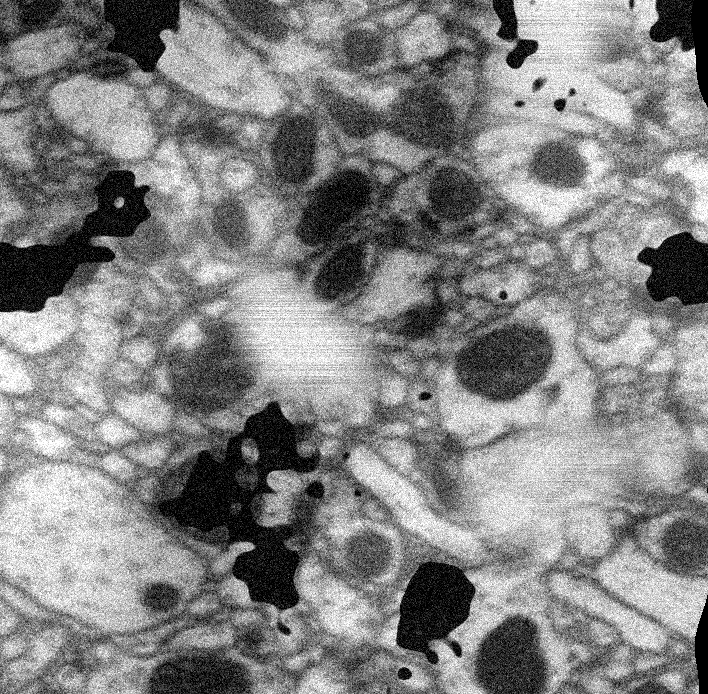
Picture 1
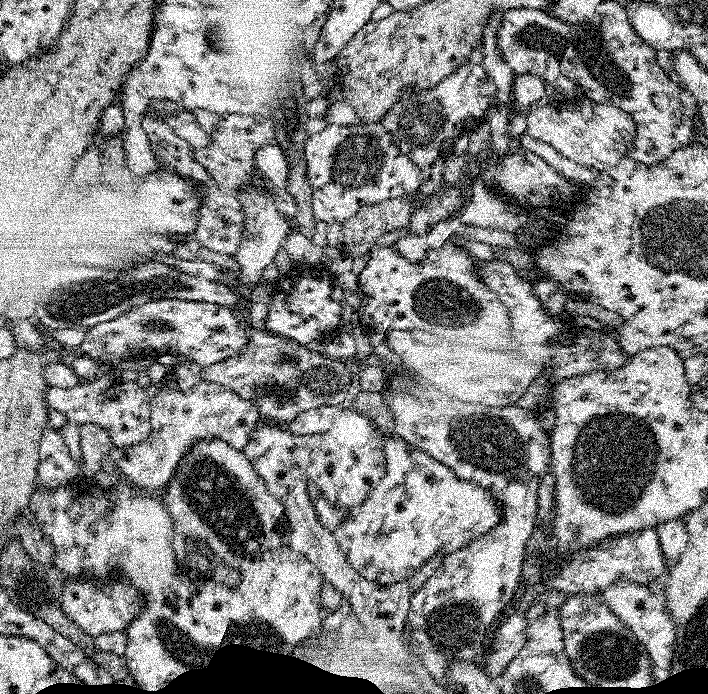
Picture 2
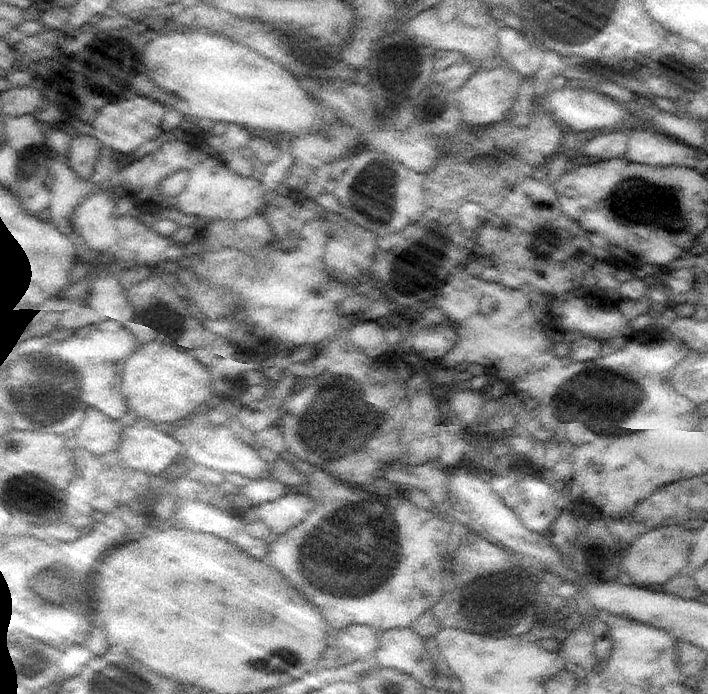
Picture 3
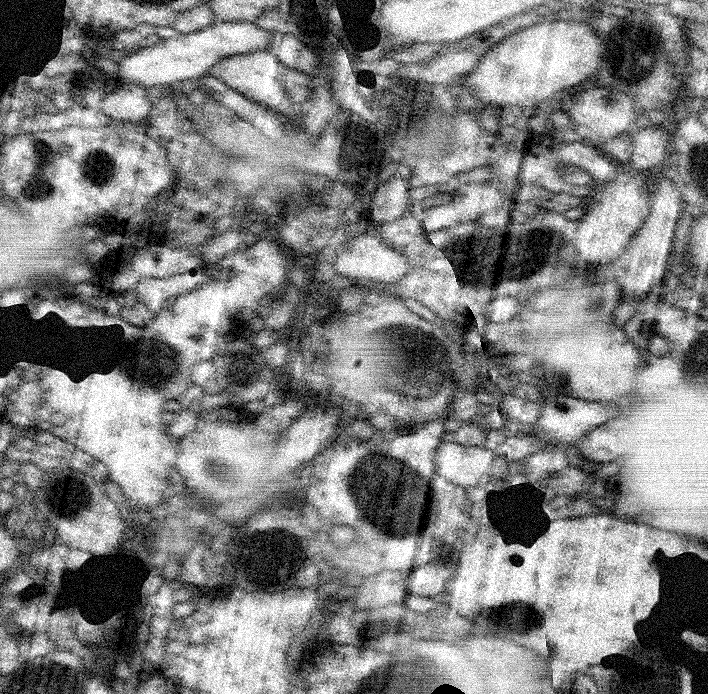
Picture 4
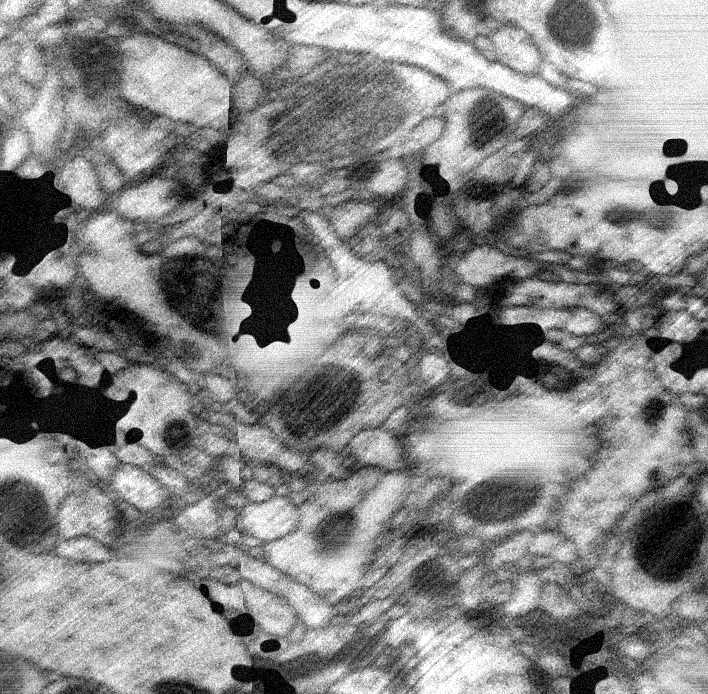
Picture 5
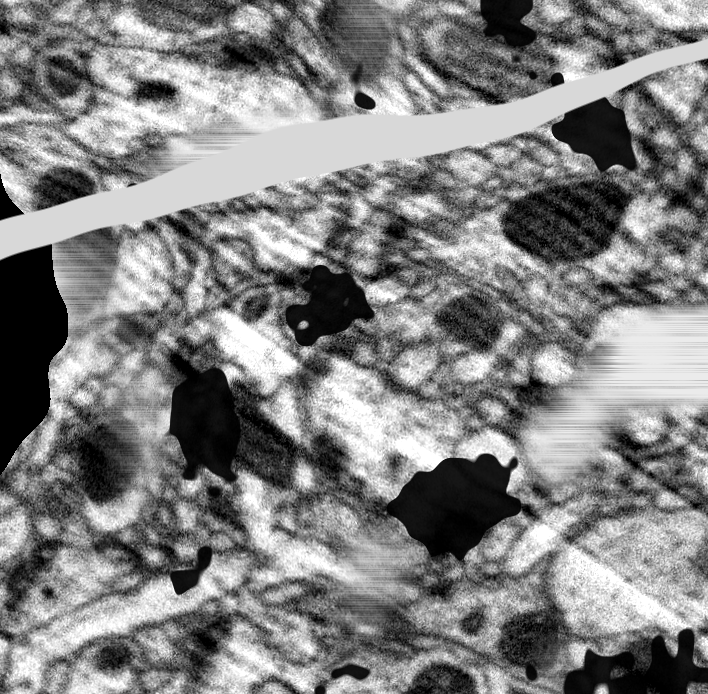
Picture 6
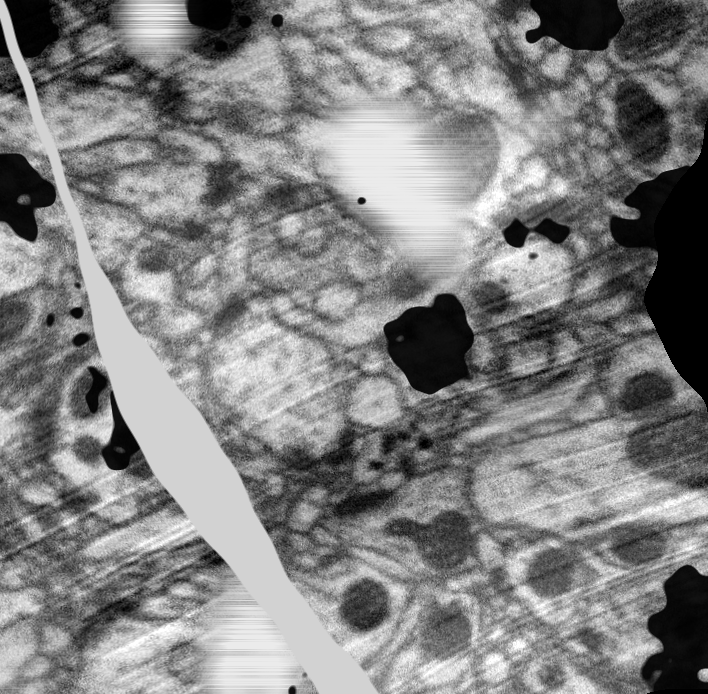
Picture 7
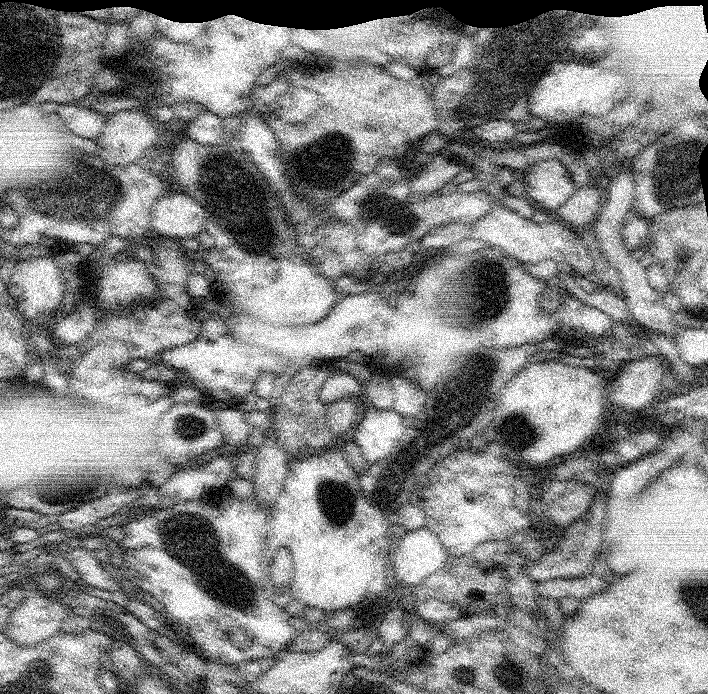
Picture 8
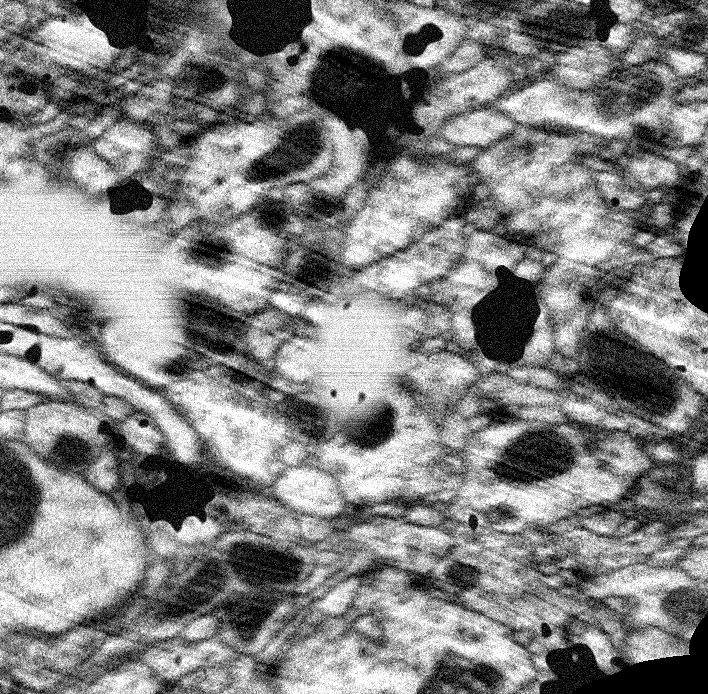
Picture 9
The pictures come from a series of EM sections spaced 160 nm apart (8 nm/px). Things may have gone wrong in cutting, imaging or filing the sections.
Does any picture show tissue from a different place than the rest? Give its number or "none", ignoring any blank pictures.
2

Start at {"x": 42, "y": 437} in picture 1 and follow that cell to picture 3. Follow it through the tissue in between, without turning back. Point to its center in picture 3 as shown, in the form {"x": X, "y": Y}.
{"x": 196, "y": 515}

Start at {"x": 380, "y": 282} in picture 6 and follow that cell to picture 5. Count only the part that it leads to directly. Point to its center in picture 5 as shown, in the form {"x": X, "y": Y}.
{"x": 434, "y": 367}

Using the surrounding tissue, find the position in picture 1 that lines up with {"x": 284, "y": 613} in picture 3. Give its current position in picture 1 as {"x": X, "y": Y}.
{"x": 151, "y": 548}

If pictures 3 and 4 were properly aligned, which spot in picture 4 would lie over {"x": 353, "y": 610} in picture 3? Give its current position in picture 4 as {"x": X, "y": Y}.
{"x": 406, "y": 567}

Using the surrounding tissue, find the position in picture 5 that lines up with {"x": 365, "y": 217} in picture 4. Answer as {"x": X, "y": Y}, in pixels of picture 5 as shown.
{"x": 362, "y": 252}

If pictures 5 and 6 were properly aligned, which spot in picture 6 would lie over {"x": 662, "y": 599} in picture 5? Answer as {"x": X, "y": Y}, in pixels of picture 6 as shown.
{"x": 105, "y": 519}

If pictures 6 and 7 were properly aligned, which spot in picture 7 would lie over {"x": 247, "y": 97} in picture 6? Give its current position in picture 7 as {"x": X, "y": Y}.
{"x": 95, "y": 117}

